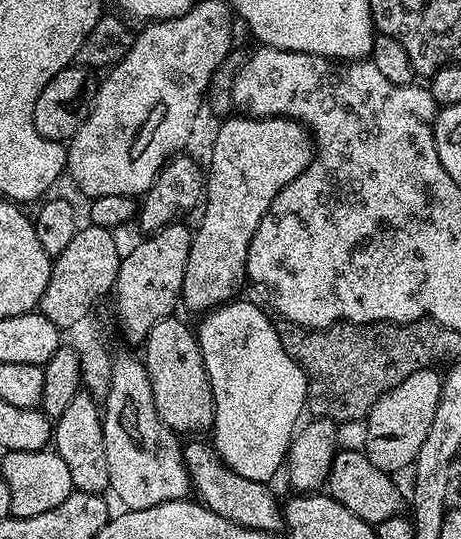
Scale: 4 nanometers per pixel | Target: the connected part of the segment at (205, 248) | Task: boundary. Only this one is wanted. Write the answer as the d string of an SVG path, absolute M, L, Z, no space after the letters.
M227 117L221 120L222 128L214 135L214 148L210 151L210 171L205 172L206 193L201 208L202 220L192 231L188 269L184 269L181 306L190 311L205 313L222 303L229 303L239 294L242 282L247 282L246 262L248 249L264 213L276 201L280 189L291 183L310 163L314 156L312 136L297 119L281 117Z

